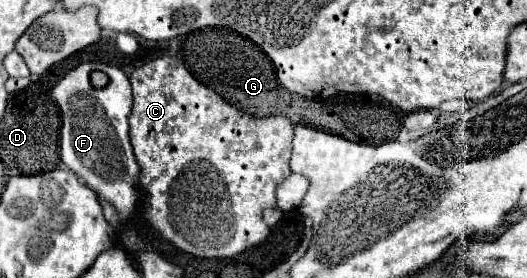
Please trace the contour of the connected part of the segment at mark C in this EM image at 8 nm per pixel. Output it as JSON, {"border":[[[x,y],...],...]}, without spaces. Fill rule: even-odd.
{"border":[[[158,57],[134,69],[130,75],[134,107],[128,117],[130,143],[140,167],[144,221],[160,239],[200,259],[234,257],[262,243],[270,229],[262,223],[262,211],[276,207],[274,191],[290,175],[290,149],[294,125],[288,117],[250,117],[226,103],[216,91],[198,83],[176,57]]]}

